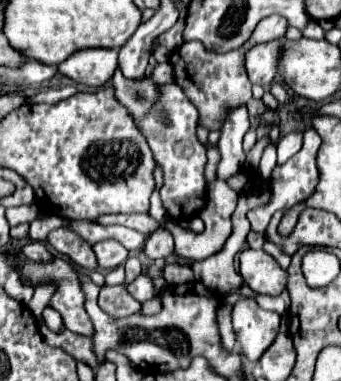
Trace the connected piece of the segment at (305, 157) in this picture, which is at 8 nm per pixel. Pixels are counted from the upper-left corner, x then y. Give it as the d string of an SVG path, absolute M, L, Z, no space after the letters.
M307 128L305 130L305 136L303 136L303 148L293 158L289 158L287 164L277 166L273 170L271 182L267 182L267 188L273 192L271 202L267 206L263 206L263 208L255 208L255 210L249 210L247 212L247 218L251 222L251 230L265 232L271 216L277 210L287 210L287 208L291 208L295 204L301 204L301 202L305 202L315 192L315 186L319 182L319 170L317 170L317 150L319 150L319 146L321 146L319 134L313 128Z

